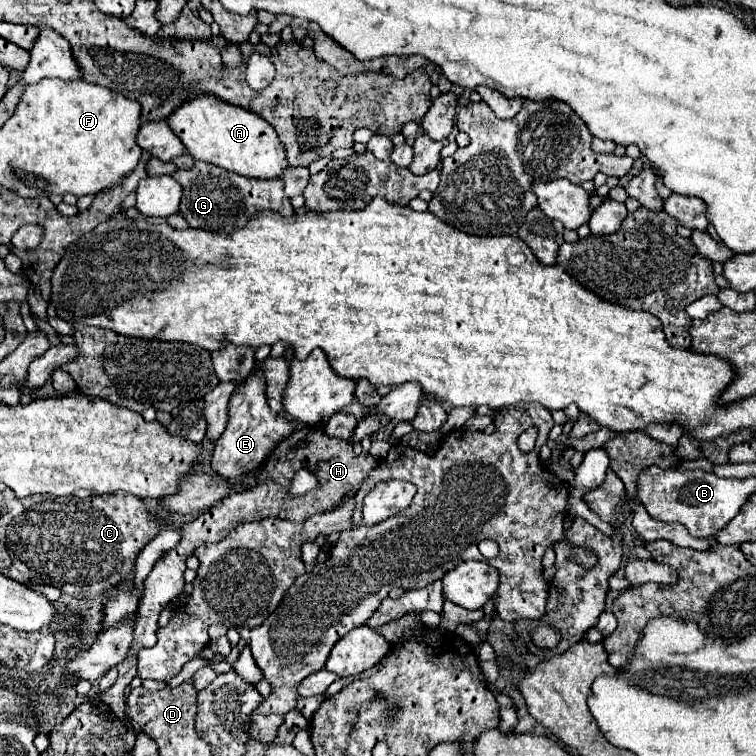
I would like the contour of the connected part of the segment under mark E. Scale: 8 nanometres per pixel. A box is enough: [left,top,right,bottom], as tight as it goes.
[212,369,294,479]

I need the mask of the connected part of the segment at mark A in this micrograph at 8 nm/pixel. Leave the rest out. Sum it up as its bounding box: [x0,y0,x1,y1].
[166,93,288,179]

